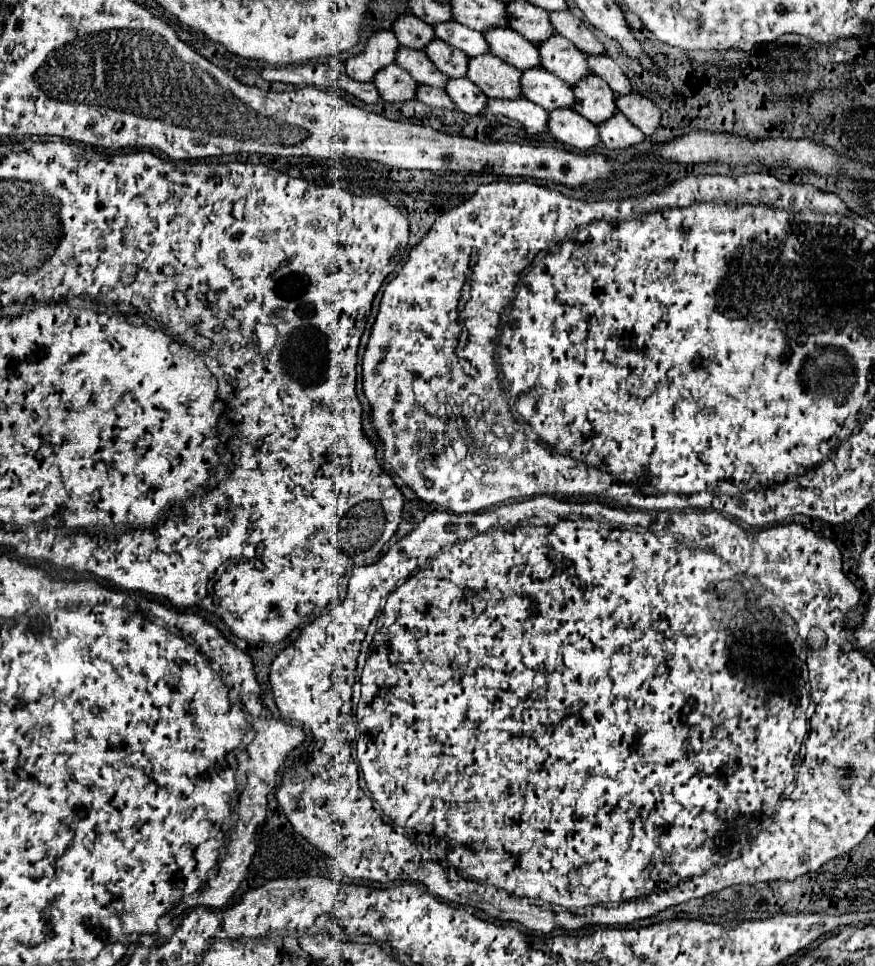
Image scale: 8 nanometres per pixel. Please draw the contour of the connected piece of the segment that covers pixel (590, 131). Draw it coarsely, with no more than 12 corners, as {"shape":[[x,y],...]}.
{"shape":[[572,108],[550,110],[558,142],[580,150],[600,142],[598,128]]}

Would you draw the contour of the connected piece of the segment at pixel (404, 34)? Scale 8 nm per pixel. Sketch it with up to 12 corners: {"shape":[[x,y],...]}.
{"shape":[[410,12],[392,22],[402,46],[426,48],[434,28]]}

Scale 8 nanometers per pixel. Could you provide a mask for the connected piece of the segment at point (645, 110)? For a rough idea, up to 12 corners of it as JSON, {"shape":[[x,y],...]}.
{"shape":[[642,94],[616,96],[616,108],[644,134],[660,122],[660,108]]}

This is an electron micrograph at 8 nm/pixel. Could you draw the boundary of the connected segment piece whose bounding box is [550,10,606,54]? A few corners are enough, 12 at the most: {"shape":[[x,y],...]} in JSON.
{"shape":[[570,10],[550,12],[556,32],[586,54],[604,54],[602,42]]}

